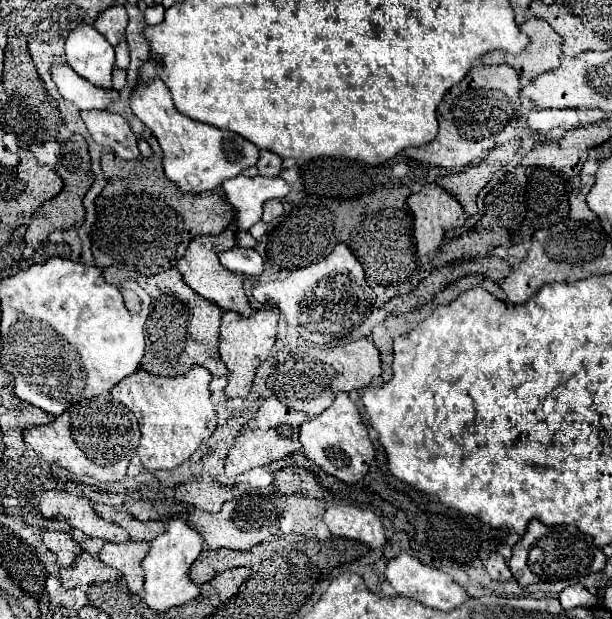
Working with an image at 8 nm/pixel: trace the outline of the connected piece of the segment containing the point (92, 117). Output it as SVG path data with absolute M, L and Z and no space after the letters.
M90 110L80 114L94 138L94 142L112 148L120 158L132 160L140 156L136 136L132 134L128 122L116 113L104 110Z

